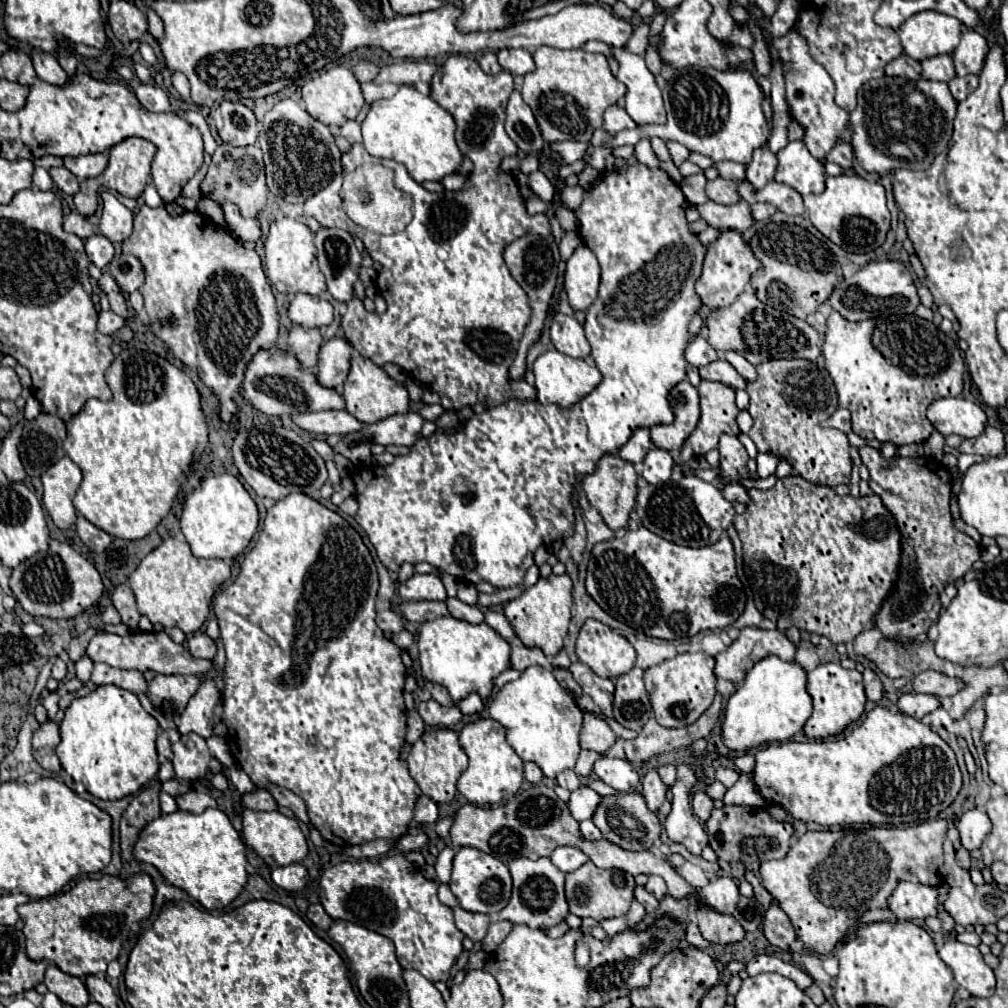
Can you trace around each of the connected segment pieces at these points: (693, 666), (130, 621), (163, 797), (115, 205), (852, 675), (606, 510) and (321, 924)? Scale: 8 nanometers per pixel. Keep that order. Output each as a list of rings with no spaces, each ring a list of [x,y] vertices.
[[[684,652],[676,654],[670,660],[664,660],[658,666],[652,666],[644,674],[644,682],[648,684],[648,694],[652,696],[654,718],[668,728],[684,728],[700,718],[706,712],[716,696],[716,676],[714,676],[716,660],[706,652]]]
[[[118,584],[114,594],[112,594],[112,604],[114,608],[120,612],[122,622],[128,624],[132,630],[136,630],[138,620],[140,620],[140,612],[136,608],[136,598],[134,592],[130,590],[128,584]]]
[[[160,792],[160,807],[163,814],[171,814],[178,810],[178,806],[175,802],[175,799],[171,797],[166,792]]]
[[[102,192],[100,234],[110,242],[124,242],[132,234],[134,214],[110,192]]]
[[[838,662],[820,664],[808,674],[808,694],[812,696],[814,712],[804,724],[804,734],[810,740],[826,740],[830,736],[838,736],[864,714],[866,696],[862,674],[858,670],[846,670]]]
[[[614,454],[602,456],[598,466],[596,466],[596,472],[582,478],[582,488],[586,492],[588,502],[600,512],[600,516],[604,518],[608,528],[618,530],[618,528],[628,526],[630,512],[636,506],[636,494],[638,494],[636,480],[638,480],[638,474],[636,474],[634,466],[628,464],[626,460],[622,460],[620,456],[614,456]]]
[[[310,904],[306,916],[308,916],[308,920],[310,920],[316,928],[320,928],[320,930],[328,930],[330,924],[332,924],[332,918],[326,914],[326,910],[324,910],[320,904]]]

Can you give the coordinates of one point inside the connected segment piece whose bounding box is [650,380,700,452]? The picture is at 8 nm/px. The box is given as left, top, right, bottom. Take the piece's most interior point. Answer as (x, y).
(684, 398)

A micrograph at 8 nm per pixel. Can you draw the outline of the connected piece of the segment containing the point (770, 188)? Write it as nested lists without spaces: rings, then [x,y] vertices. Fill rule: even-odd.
[[[738,182],[738,194],[750,204],[770,202],[776,204],[776,208],[784,214],[804,214],[802,196],[794,188],[788,188],[786,184],[780,182],[768,182],[760,192],[754,192],[752,184],[748,182]]]

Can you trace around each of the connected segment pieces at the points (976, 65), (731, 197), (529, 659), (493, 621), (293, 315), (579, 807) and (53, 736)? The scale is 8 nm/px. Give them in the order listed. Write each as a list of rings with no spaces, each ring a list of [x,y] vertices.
[[[968,30],[962,34],[960,44],[954,50],[954,64],[956,64],[956,74],[966,76],[966,74],[980,74],[984,68],[984,60],[990,52],[990,46],[982,34],[976,30]]]
[[[720,176],[706,182],[706,196],[716,204],[736,204],[740,200],[740,196],[736,194],[736,182]]]
[[[517,637],[512,640],[510,646],[510,668],[514,668],[514,670],[524,670],[524,668],[528,668],[528,666],[532,666],[532,664],[540,664],[540,666],[552,670],[550,660],[548,660],[538,648],[526,648],[526,646],[522,646]]]
[[[488,608],[488,610],[484,612],[484,620],[486,620],[486,624],[490,624],[492,628],[496,628],[496,632],[498,632],[504,640],[510,640],[510,638],[514,636],[512,626],[508,624],[508,620],[506,620],[504,614],[498,614],[498,612],[494,612],[494,610]]]
[[[296,294],[290,302],[288,316],[294,324],[306,328],[322,328],[334,320],[334,308],[328,300],[310,294]]]
[[[580,786],[578,790],[572,792],[568,808],[570,808],[572,816],[580,822],[580,820],[592,818],[596,808],[600,806],[600,802],[602,802],[602,796],[596,790],[592,790],[588,786]]]
[[[48,720],[46,724],[40,726],[40,730],[36,732],[36,736],[32,738],[32,746],[34,746],[34,758],[38,760],[38,764],[48,770],[58,774],[62,770],[60,760],[56,756],[56,744],[60,742],[60,730],[58,724],[54,720]]]

